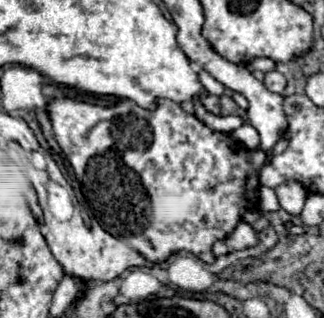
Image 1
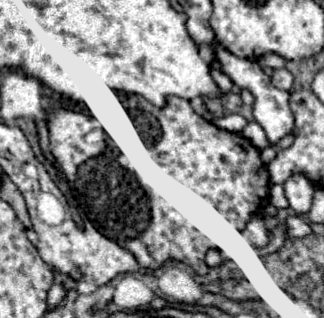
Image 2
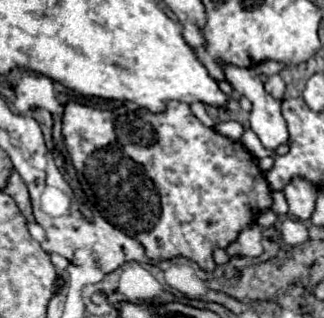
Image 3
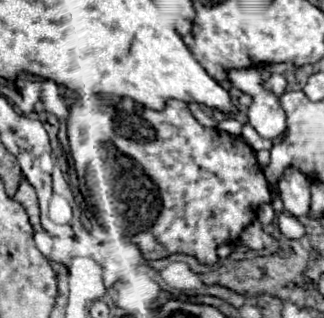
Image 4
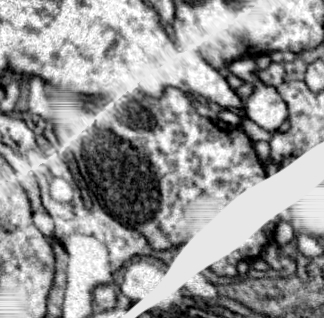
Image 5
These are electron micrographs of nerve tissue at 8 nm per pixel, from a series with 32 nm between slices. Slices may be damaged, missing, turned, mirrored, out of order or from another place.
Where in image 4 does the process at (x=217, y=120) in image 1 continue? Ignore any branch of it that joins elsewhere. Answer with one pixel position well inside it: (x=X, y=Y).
(x=230, y=126)

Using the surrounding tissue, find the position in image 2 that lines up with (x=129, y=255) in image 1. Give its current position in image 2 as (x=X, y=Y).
(x=123, y=259)

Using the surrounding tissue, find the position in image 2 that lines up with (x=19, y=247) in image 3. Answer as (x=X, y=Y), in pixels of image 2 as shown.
(x=18, y=256)

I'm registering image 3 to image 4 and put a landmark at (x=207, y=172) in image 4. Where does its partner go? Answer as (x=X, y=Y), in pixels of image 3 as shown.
(x=202, y=177)

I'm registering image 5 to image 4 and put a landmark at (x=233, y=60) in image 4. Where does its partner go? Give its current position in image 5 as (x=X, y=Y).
(x=225, y=46)

